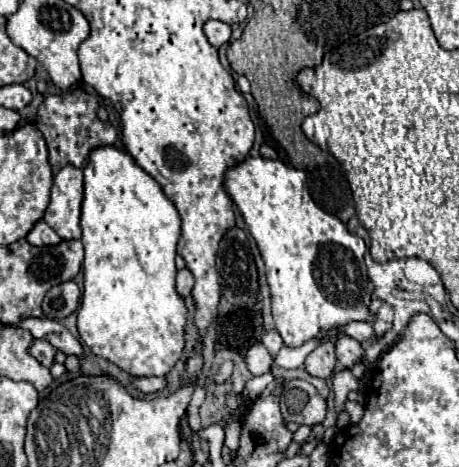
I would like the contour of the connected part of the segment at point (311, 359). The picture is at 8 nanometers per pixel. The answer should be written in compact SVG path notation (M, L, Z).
M322 340L322 344L306 358L304 366L306 366L306 372L310 376L322 378L322 380L332 378L334 366L336 366L336 350L334 350L334 344L328 342L328 340Z

